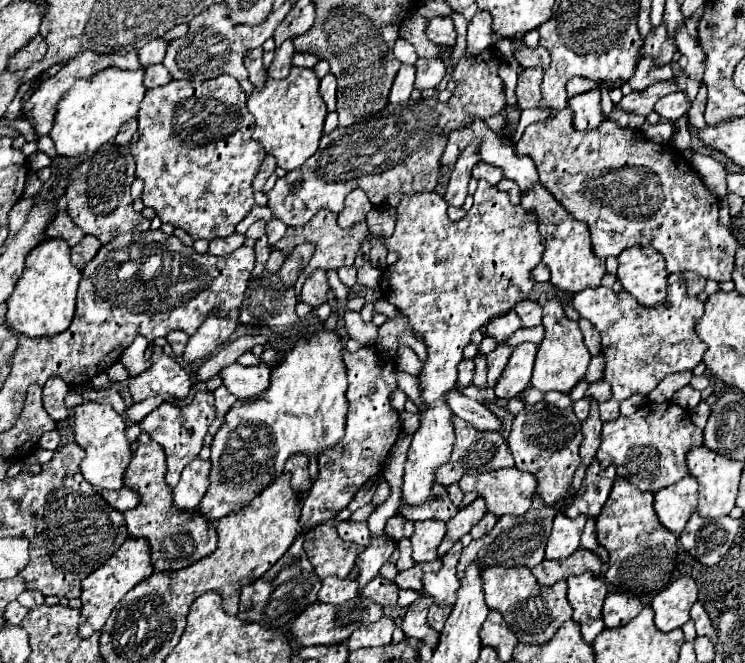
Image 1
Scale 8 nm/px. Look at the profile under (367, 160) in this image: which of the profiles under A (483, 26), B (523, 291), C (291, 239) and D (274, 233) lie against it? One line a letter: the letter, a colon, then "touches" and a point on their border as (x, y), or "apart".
A: touches (478, 54)
B: touches (402, 196)
C: touches (312, 216)
D: touches (281, 221)

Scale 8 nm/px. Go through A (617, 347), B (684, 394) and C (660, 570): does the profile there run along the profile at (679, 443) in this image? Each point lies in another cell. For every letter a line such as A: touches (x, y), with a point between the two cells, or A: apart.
A: touches (610, 420)
B: touches (679, 405)
C: touches (635, 485)

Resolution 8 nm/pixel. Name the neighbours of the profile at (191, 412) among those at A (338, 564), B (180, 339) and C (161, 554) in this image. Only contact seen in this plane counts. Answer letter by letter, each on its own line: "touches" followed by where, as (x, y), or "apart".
A: apart
B: apart
C: touches (165, 463)

